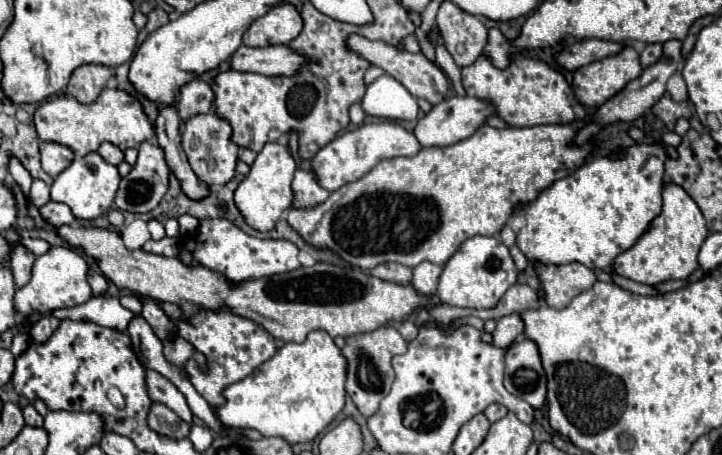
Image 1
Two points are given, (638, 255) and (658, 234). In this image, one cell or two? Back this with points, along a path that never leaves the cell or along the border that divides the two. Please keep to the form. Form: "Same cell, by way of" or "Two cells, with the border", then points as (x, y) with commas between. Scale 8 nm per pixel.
Same cell, by way of (638, 253)

